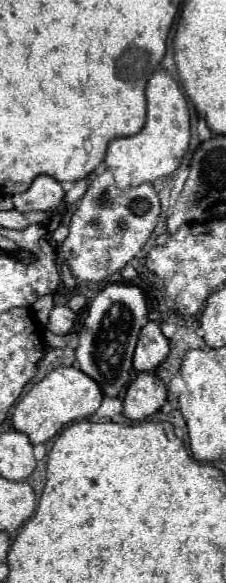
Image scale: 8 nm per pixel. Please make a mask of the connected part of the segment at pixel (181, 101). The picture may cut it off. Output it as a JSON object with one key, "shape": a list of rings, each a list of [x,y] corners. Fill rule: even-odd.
{"shape":[[[165,70],[153,72],[147,82],[147,124],[133,136],[115,138],[109,142],[105,164],[115,176],[119,188],[139,186],[143,182],[153,182],[161,176],[169,176],[181,164],[189,140],[191,140],[191,122],[189,122],[189,106],[187,98],[177,84]]]}

